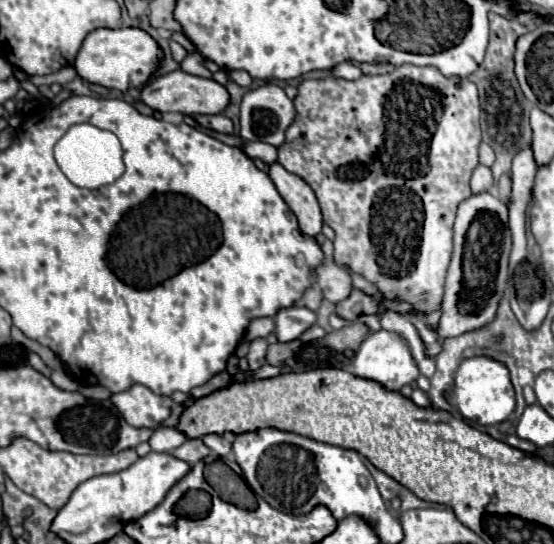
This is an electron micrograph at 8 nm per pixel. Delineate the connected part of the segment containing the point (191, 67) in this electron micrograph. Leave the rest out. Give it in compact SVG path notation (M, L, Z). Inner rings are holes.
M197 51L193 55L185 57L185 61L181 63L181 69L187 71L187 73L193 73L193 75L199 75L199 77L212 78L212 73L207 71L207 67L203 65L203 57Z

